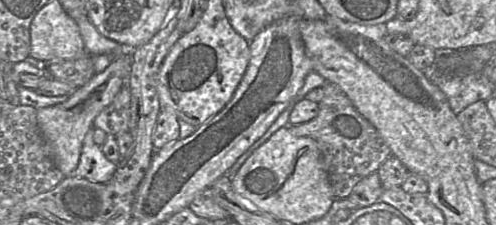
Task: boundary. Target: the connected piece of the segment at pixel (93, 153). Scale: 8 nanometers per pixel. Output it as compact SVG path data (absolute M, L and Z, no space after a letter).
M93 126L87 132L76 169L69 175L85 178L93 183L105 184L116 171L116 163L109 161L101 146L93 140Z

